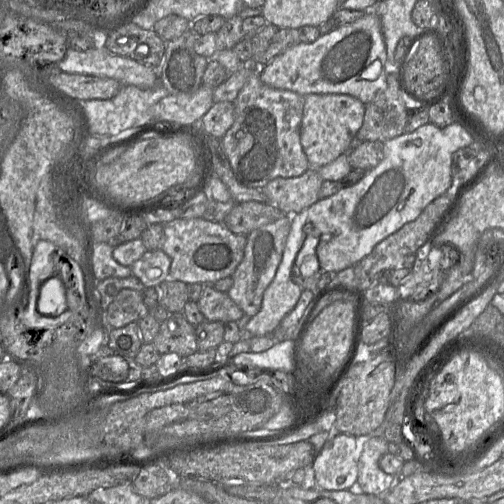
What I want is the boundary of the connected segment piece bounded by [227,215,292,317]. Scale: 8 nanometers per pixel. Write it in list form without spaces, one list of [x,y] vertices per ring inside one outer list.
[[[283,215],[246,235],[244,255],[231,275],[233,285],[227,292],[229,297],[243,310],[246,317],[252,317],[259,312],[263,293],[275,277],[289,234],[291,216]]]

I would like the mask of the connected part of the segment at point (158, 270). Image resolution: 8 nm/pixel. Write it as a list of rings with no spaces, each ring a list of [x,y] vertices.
[[[161,249],[147,250],[130,269],[145,287],[159,287],[169,278],[171,260]]]

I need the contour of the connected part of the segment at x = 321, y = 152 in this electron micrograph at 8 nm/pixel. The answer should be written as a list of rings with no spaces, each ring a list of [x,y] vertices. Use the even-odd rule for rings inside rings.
[[[308,94],[305,96],[300,125],[300,143],[310,168],[320,168],[348,153],[362,126],[365,104],[348,94]]]

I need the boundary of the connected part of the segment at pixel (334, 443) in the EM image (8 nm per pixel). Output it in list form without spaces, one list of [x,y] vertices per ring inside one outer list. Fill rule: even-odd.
[[[333,433],[312,462],[313,484],[323,490],[348,490],[357,481],[358,461],[368,437]]]

